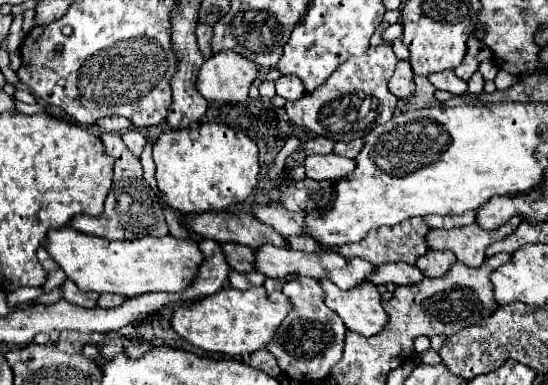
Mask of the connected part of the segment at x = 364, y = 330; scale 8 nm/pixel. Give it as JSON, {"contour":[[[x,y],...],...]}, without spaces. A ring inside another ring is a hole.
{"contour":[[[321,280],[321,286],[325,290],[325,304],[337,312],[341,316],[341,320],[345,322],[345,326],[353,332],[359,332],[363,336],[375,336],[379,332],[383,332],[383,328],[387,328],[389,324],[389,316],[381,304],[381,294],[377,292],[377,286],[375,284],[361,284],[359,288],[353,288],[353,290],[341,290],[337,288],[331,280]]]}

